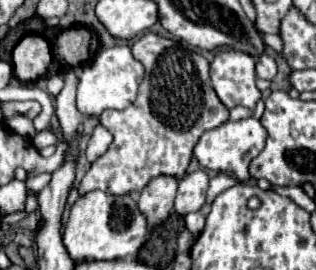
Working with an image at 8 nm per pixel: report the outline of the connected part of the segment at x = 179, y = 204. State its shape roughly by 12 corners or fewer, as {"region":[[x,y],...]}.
{"region":[[202,170],[180,180],[176,214],[198,212],[206,202],[208,176]]}

